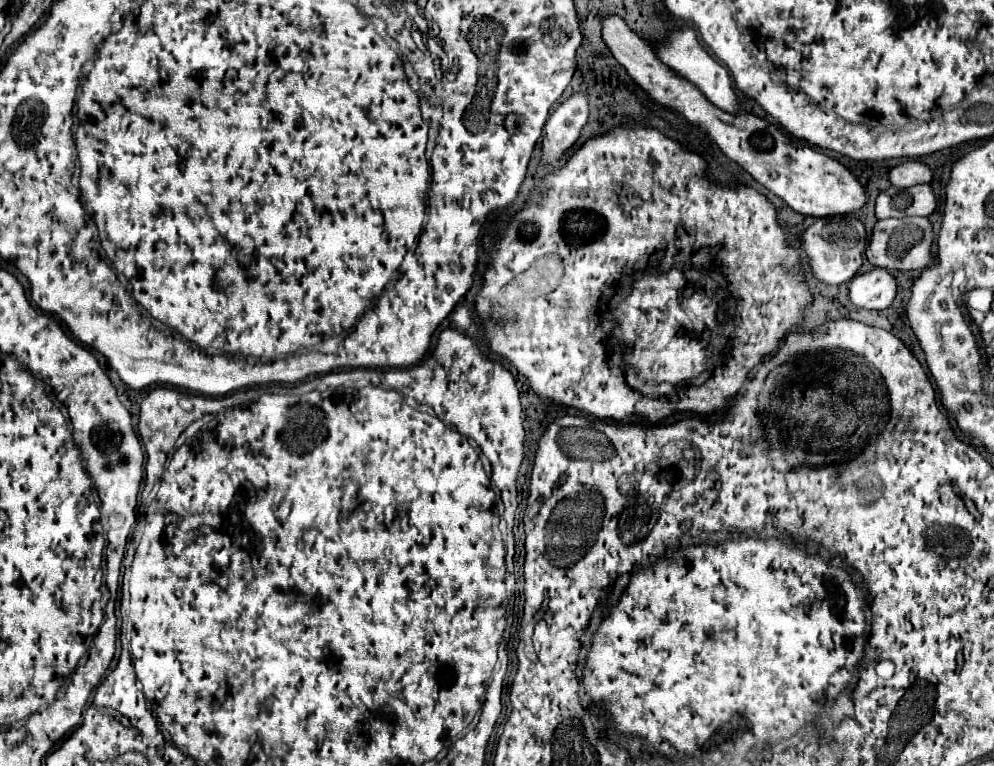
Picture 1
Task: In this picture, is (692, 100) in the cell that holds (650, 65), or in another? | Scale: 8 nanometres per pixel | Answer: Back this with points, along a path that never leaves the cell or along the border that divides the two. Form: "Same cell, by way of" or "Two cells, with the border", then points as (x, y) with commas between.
Same cell, by way of (671, 81)

